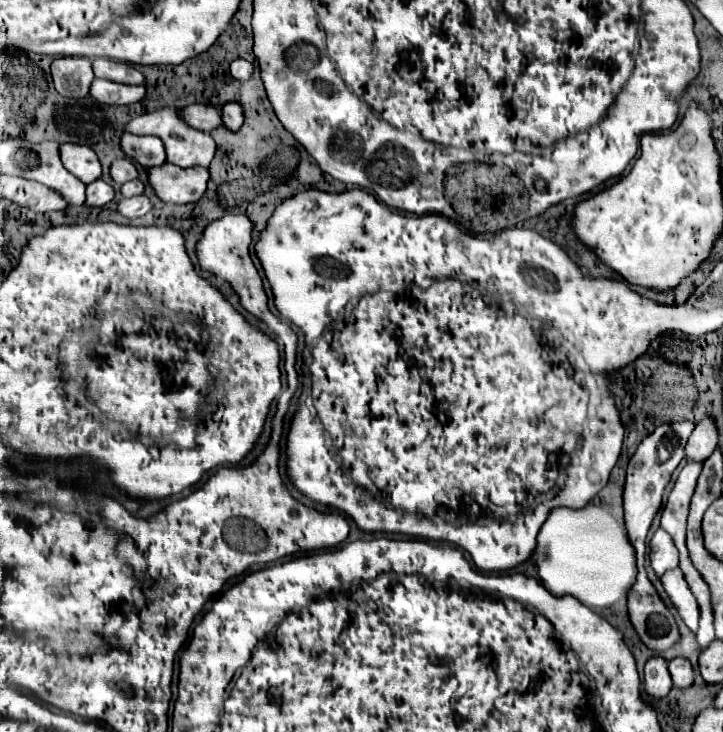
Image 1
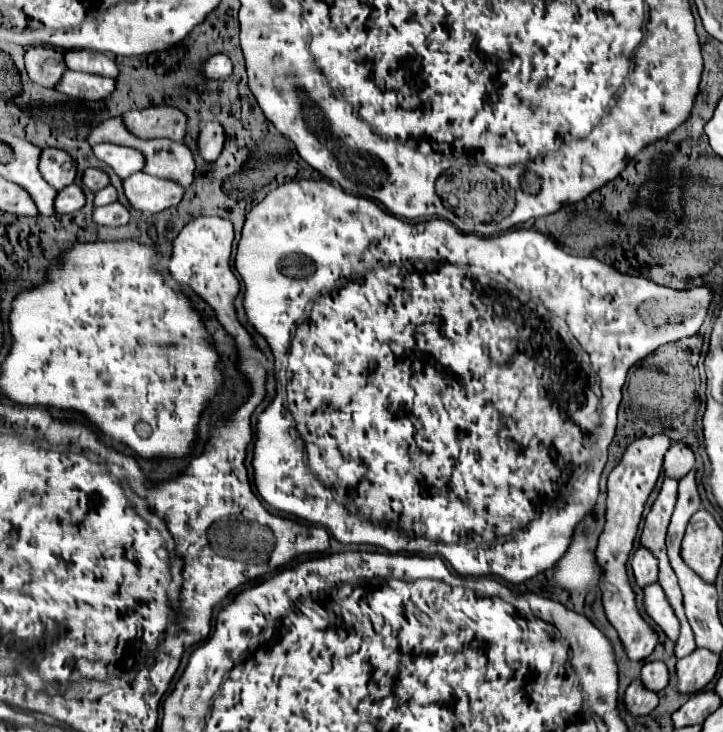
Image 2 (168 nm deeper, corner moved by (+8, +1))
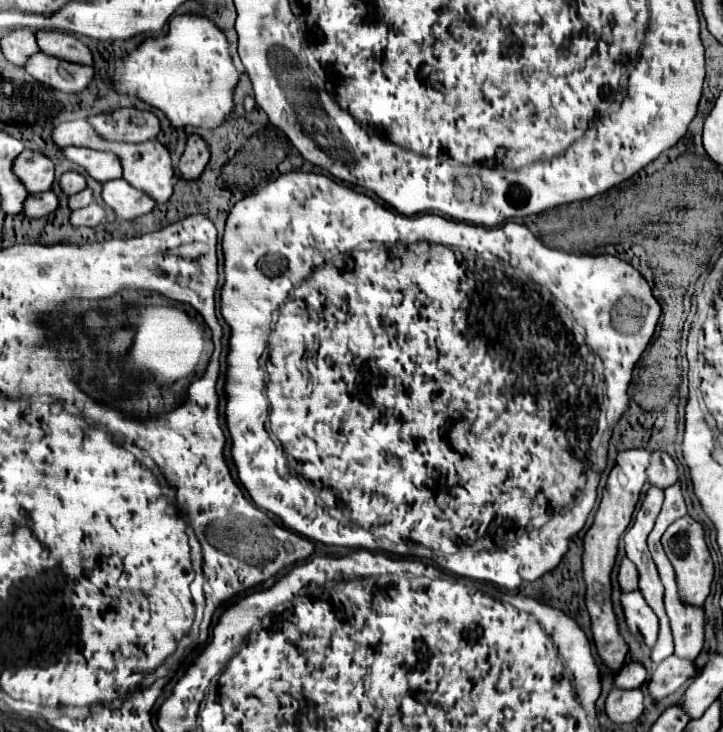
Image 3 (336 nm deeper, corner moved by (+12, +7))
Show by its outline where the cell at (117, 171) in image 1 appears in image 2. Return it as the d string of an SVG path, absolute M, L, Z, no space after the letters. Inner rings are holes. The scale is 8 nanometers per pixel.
M86 169L86 171L82 173L82 185L84 185L86 189L94 191L94 193L100 191L100 189L104 189L108 183L110 183L110 181L108 181L108 175L102 173L102 171L98 171L98 169Z

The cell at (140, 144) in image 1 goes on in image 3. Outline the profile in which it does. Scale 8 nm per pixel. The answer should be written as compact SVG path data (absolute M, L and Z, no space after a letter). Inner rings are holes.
M66 147L64 157L84 167L88 175L92 175L102 183L122 177L122 163L120 163L120 157L116 157L116 153L94 151L86 147Z

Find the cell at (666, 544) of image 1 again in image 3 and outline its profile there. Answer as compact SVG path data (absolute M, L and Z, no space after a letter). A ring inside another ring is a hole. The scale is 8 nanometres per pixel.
M622 559L620 571L618 571L618 581L620 581L622 591L626 591L626 593L632 589L638 589L638 571L630 559Z

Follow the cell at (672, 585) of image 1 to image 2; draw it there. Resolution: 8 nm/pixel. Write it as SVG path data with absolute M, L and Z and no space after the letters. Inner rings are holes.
M658 583L644 587L644 611L646 615L664 631L664 635L672 641L678 639L680 623L666 601L666 595Z

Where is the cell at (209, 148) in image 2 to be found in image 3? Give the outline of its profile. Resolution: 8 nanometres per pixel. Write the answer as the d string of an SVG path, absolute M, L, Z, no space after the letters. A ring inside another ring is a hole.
M190 135L186 141L186 149L178 163L178 177L184 179L196 179L202 175L204 167L210 161L210 149L206 141L200 135Z

